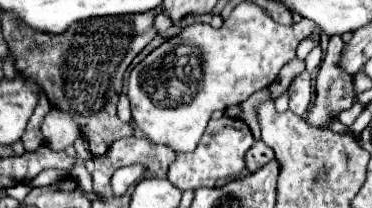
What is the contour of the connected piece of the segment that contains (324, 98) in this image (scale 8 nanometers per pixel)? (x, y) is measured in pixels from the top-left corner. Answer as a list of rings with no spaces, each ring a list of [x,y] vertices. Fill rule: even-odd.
[[[333,36],[327,46],[325,60],[317,74],[317,100],[311,112],[307,114],[307,122],[311,126],[327,126],[329,118],[337,116],[341,110],[351,108],[353,104],[353,84],[351,76],[343,74],[335,64],[339,62],[339,54],[343,50],[343,38]]]

